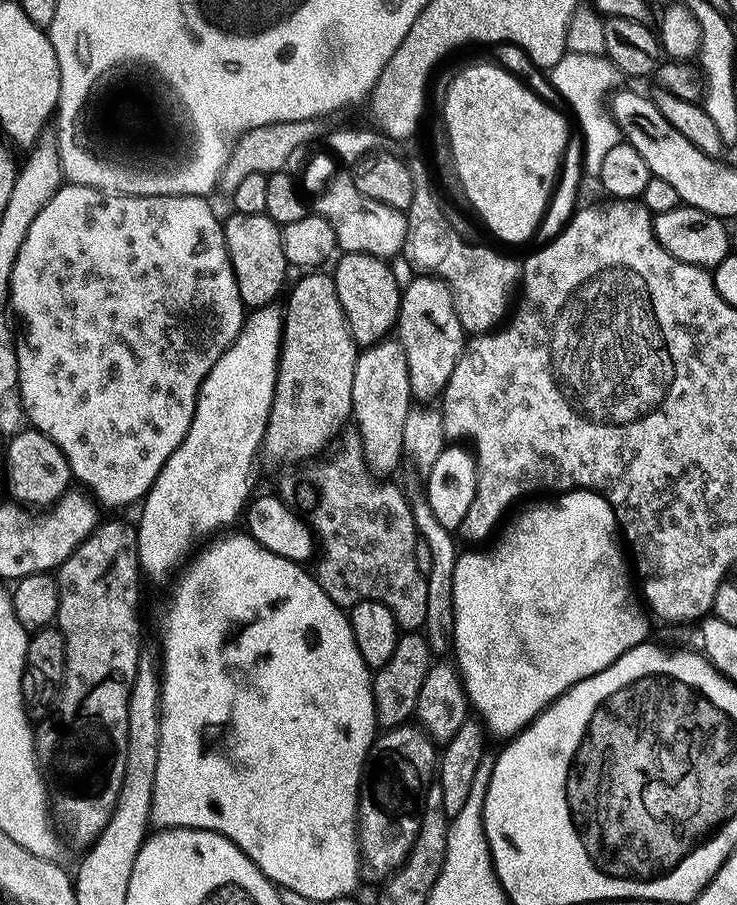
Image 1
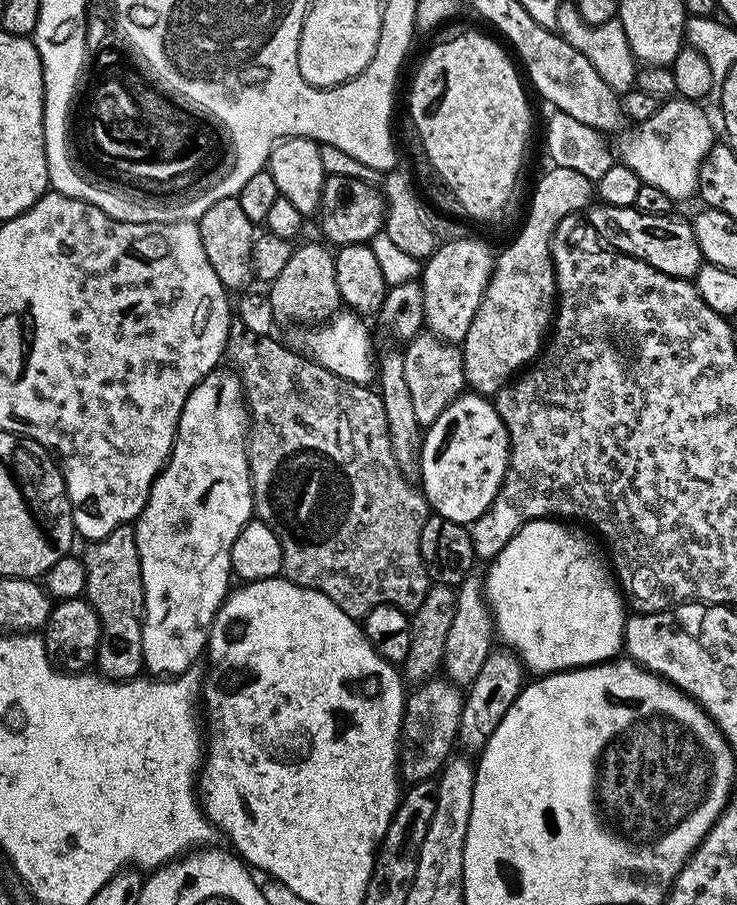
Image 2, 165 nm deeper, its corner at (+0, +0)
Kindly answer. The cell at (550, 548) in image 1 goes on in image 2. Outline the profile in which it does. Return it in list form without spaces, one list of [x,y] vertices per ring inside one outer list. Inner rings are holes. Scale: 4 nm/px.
[[[556,518],[532,520],[522,525],[522,527],[509,538],[501,552],[493,557],[487,565],[489,566],[488,573],[482,576],[482,587],[484,590],[484,598],[488,601],[488,610],[492,613],[495,635],[498,637],[499,643],[500,640],[504,643],[501,645],[503,645],[505,649],[511,650],[519,656],[520,663],[524,665],[529,673],[547,674],[549,672],[566,672],[570,668],[586,668],[593,664],[602,664],[611,661],[613,657],[623,649],[626,601],[602,552],[602,557],[600,557],[600,552],[596,549],[595,542],[597,543],[583,527],[573,526],[571,523],[561,522]]]

